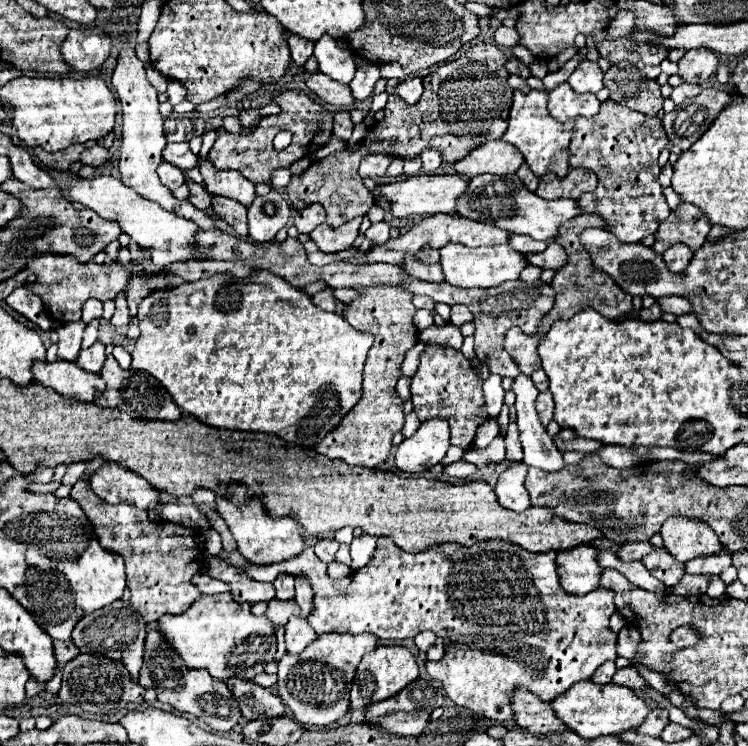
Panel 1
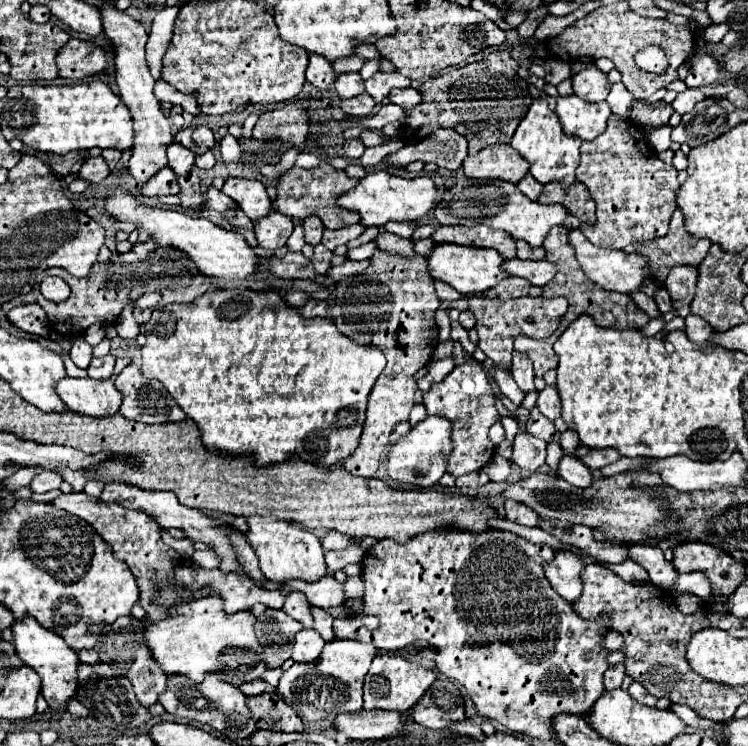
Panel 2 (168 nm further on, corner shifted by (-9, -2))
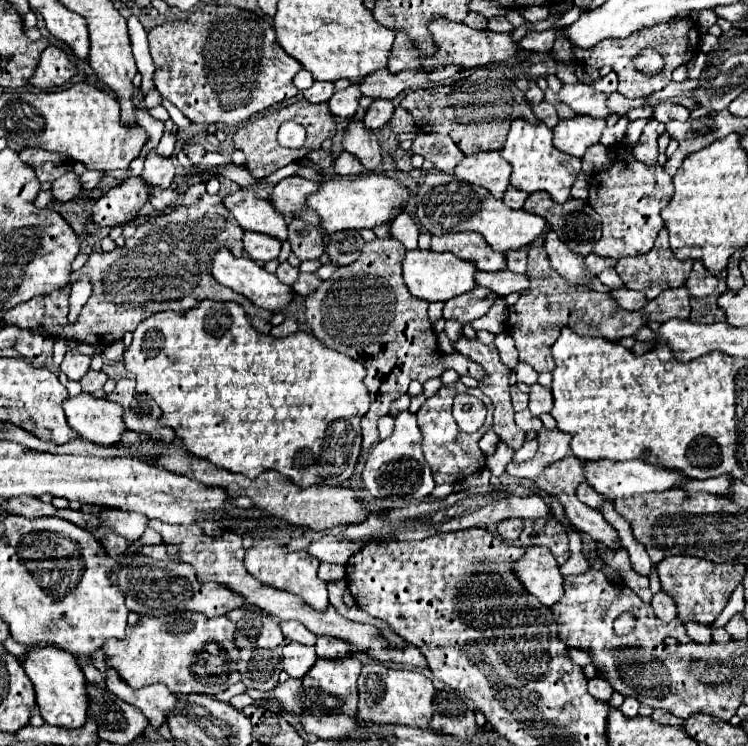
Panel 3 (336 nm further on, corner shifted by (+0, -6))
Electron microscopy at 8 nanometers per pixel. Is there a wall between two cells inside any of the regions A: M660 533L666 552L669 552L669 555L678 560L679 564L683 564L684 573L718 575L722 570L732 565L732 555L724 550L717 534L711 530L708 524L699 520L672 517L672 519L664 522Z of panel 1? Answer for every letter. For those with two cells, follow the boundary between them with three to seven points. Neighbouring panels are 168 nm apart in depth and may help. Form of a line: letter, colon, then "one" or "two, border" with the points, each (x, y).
A: two, border (723, 550), (718, 554), (693, 557), (683, 564)

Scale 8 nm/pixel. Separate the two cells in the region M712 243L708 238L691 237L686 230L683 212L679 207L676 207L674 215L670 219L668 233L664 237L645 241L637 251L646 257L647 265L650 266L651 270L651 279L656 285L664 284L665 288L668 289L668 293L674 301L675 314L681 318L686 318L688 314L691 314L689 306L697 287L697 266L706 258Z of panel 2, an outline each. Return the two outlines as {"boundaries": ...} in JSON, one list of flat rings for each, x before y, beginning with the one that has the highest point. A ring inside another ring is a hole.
{"boundaries":[[[679,207,670,219,668,233,664,237,645,241,637,253,643,254,650,266,651,279,663,285,673,267,699,266,706,258,712,243,708,238,695,238,687,233,685,218]],[[678,265,670,270,665,280,665,288,674,301,675,314,686,318,690,312,690,303,695,296,698,269,690,265]]]}

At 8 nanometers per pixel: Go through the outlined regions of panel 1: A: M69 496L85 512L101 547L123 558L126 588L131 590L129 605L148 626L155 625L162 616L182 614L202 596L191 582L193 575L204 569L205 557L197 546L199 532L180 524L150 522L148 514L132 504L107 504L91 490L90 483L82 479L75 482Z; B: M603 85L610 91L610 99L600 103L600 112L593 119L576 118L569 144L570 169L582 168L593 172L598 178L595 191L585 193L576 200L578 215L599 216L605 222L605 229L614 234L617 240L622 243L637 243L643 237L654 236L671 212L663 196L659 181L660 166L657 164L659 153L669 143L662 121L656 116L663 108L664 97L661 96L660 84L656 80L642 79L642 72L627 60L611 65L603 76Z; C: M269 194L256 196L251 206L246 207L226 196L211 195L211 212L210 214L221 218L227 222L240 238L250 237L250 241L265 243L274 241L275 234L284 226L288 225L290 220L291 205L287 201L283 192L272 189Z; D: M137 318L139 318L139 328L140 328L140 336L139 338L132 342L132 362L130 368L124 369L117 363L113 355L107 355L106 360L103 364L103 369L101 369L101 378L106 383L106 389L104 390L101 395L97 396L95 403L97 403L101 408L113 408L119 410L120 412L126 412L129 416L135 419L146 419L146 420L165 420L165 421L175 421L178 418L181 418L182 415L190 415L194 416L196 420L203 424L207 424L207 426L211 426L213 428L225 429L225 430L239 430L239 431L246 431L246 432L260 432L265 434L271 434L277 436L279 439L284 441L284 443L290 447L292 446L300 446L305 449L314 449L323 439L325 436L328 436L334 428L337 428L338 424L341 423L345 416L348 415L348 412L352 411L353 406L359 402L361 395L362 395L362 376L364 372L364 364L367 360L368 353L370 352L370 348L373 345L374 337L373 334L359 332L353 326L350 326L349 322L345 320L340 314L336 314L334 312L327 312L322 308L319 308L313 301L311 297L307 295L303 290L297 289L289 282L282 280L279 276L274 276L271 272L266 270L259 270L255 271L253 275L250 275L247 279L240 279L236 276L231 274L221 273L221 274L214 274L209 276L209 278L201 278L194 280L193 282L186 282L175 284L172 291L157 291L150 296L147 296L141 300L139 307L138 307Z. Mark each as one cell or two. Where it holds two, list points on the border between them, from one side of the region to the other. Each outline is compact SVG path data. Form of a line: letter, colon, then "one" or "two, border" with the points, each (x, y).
A: one
B: two, border (609, 99), (613, 99), (642, 114), (655, 115)
C: two, border (248, 207), (246, 211), (248, 235)
D: two, border (130, 367), (149, 373), (170, 395), (172, 401), (182, 414)

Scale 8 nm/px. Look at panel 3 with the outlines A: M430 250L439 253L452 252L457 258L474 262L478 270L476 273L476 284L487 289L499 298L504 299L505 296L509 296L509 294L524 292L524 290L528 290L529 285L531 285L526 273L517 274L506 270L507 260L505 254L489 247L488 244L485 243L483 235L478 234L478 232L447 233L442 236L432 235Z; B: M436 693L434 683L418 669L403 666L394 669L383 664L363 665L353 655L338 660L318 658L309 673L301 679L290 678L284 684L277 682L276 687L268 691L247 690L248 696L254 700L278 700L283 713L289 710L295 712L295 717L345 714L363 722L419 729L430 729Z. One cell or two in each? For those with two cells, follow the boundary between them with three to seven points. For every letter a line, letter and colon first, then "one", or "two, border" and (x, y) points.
A: two, border (505, 270), (491, 271), (478, 271)
B: two, border (362, 664), (357, 679), (356, 716)

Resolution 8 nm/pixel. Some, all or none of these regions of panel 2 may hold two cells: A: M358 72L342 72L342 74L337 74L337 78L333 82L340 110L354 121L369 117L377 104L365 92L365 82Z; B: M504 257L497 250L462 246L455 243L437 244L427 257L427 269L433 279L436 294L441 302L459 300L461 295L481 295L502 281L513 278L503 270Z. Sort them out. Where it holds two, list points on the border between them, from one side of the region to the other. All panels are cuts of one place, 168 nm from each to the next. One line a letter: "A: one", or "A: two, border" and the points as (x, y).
A: two, border (364, 90), (356, 96), (338, 99)
B: two, border (433, 279), (441, 279), (449, 283), (460, 295)

